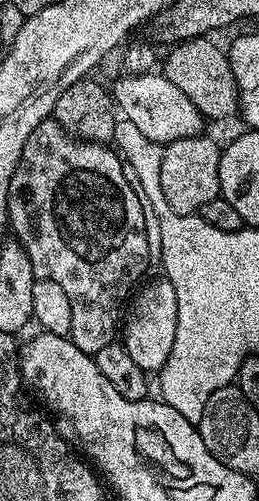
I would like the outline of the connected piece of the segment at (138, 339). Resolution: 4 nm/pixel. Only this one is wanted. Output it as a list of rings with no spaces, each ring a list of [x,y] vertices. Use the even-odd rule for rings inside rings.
[[[164,276],[142,283],[128,299],[121,322],[121,343],[129,358],[148,374],[158,373],[168,360],[177,324],[177,296]]]

